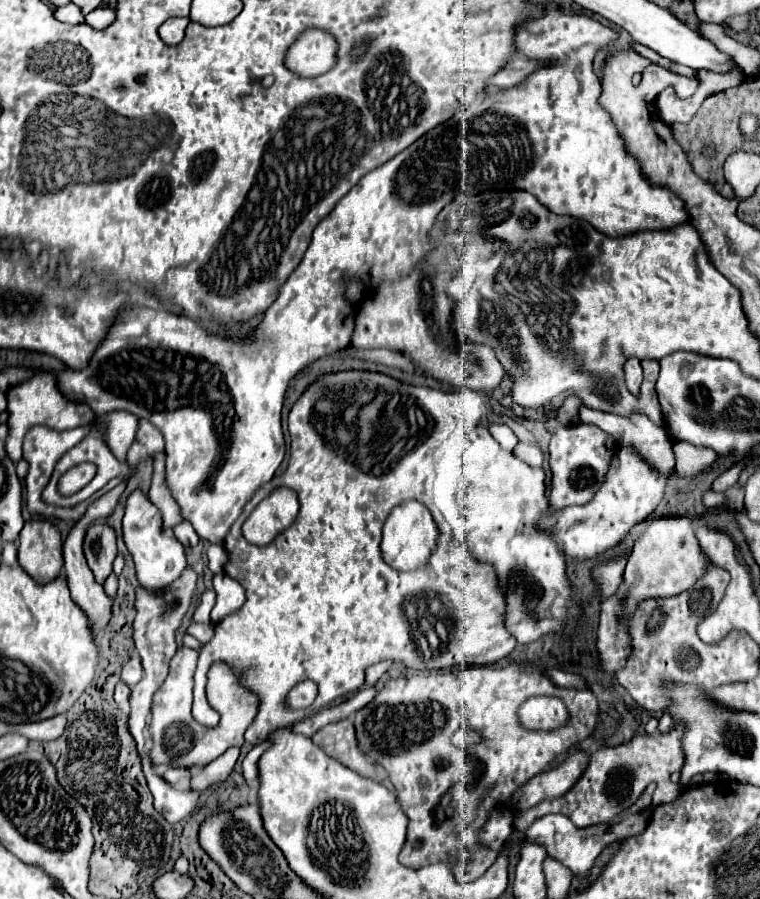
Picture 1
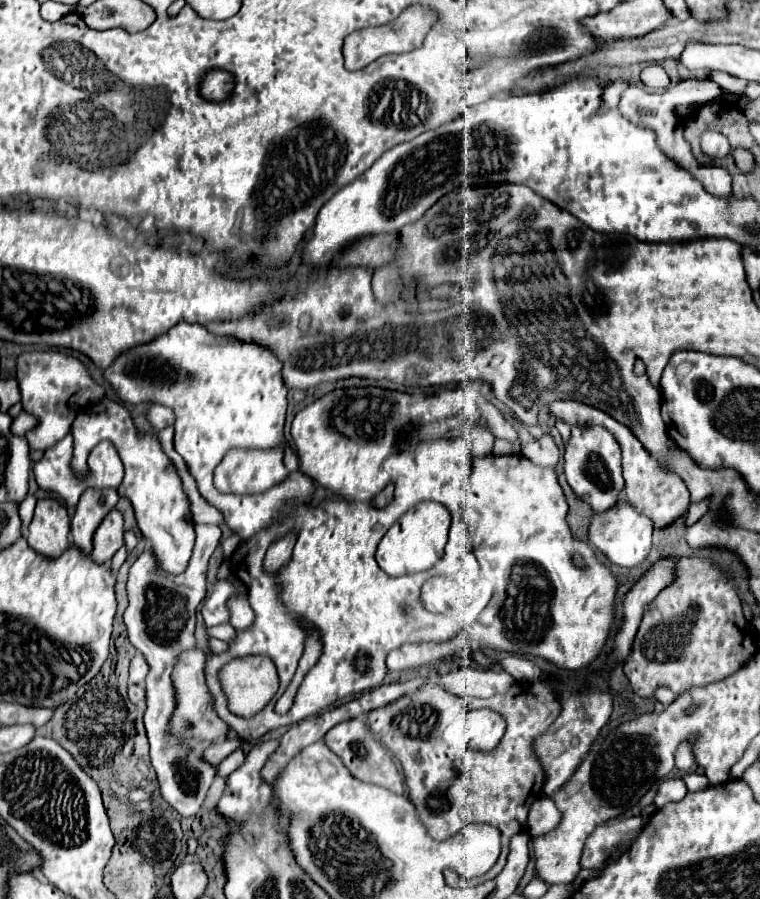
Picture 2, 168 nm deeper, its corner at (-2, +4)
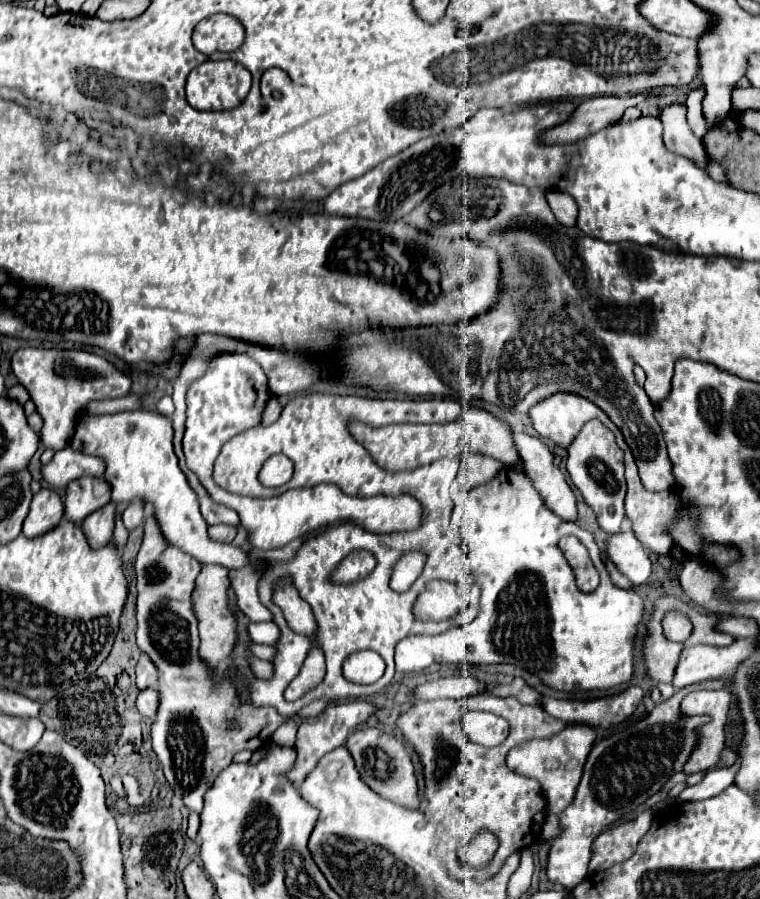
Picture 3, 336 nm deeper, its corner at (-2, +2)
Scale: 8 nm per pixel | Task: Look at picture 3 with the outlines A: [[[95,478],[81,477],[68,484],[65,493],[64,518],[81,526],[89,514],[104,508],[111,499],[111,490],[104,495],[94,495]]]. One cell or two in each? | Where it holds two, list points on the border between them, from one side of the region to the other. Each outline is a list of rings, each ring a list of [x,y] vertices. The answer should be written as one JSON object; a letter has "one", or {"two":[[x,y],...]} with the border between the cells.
{"A":"one"}

